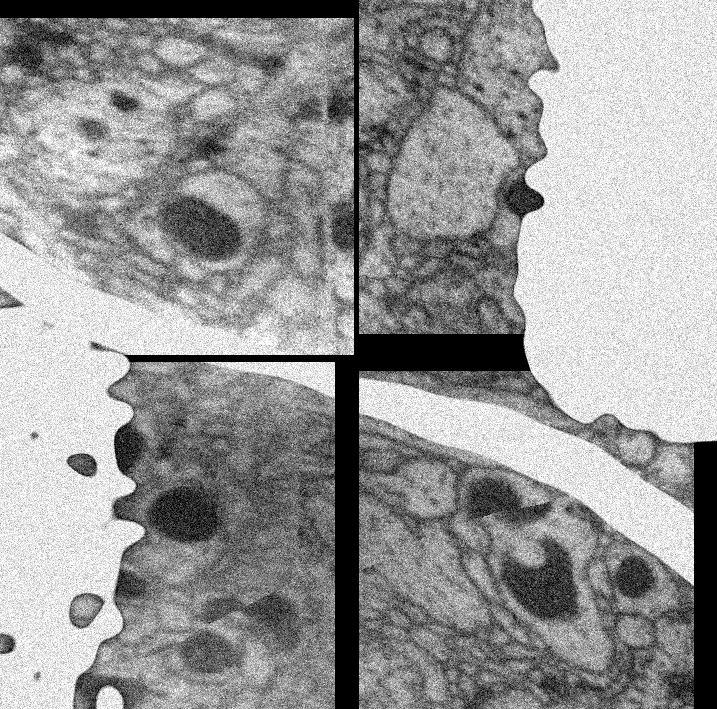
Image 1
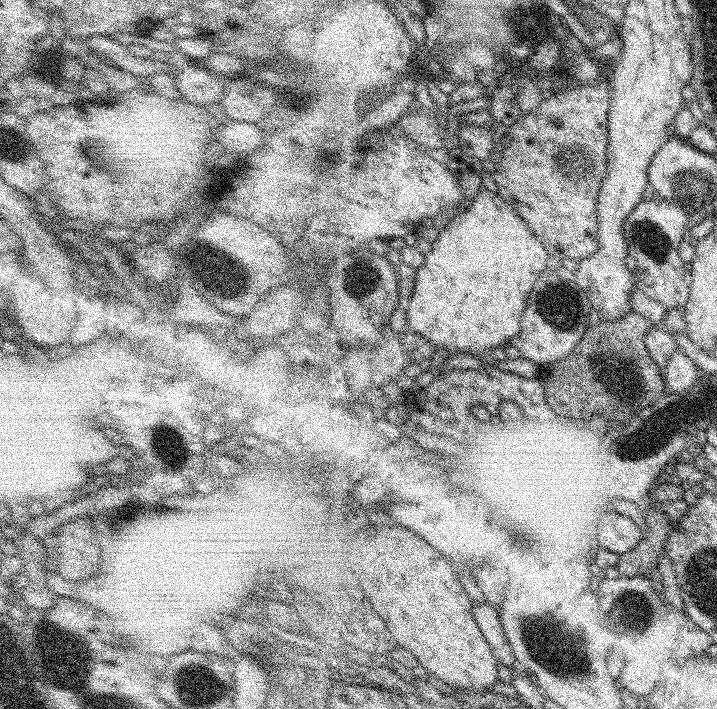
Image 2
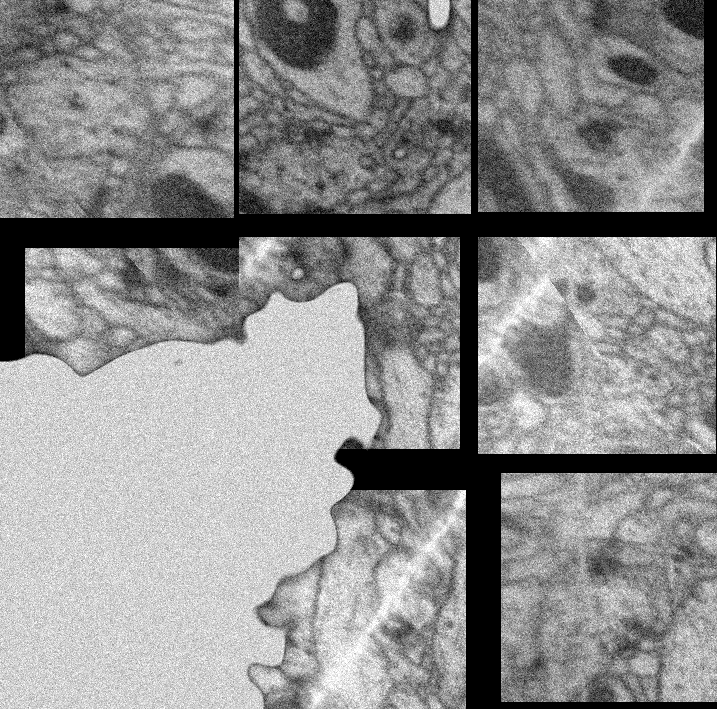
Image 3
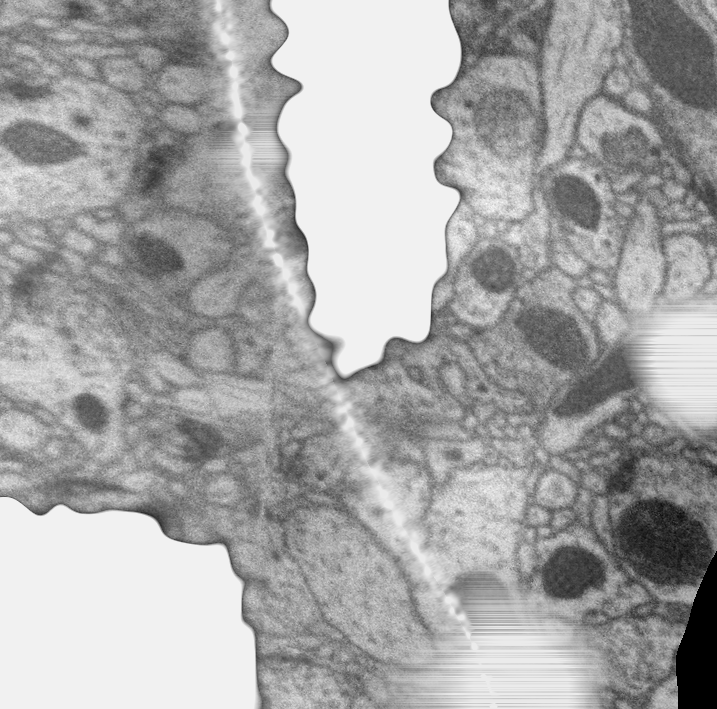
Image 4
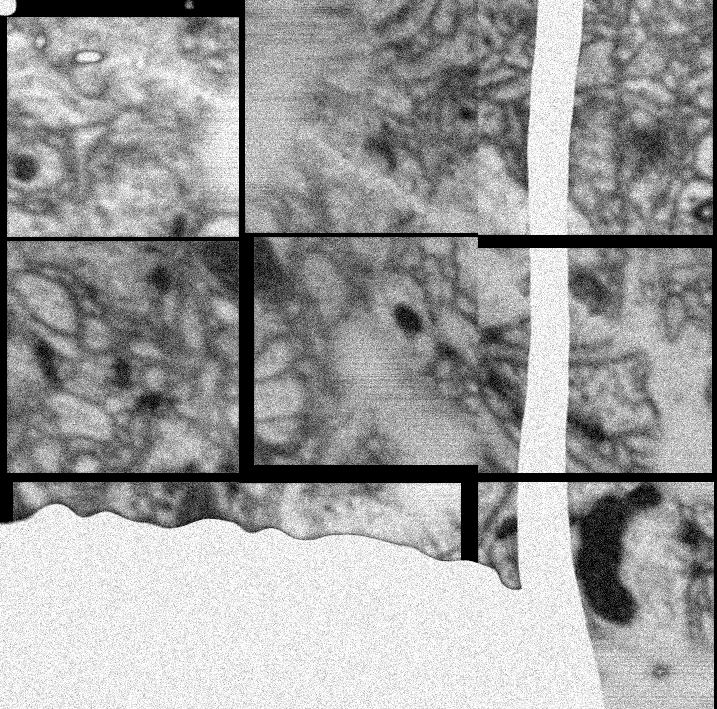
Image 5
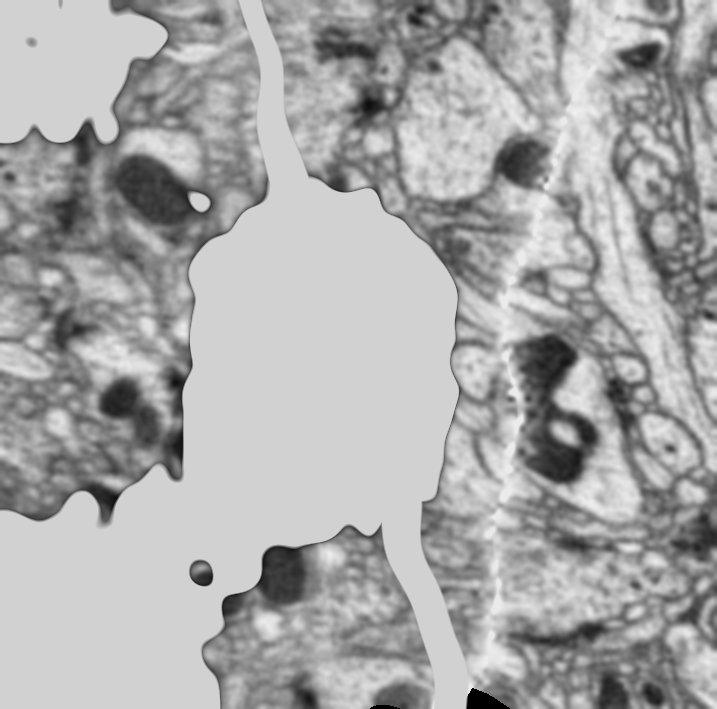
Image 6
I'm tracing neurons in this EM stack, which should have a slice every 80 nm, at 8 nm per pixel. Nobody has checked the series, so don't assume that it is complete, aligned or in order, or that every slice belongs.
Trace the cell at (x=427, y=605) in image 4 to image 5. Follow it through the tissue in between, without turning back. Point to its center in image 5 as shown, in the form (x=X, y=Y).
(x=503, y=551)

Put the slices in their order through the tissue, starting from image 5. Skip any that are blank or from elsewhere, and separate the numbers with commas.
5, 6, 3, 1, 2, 4

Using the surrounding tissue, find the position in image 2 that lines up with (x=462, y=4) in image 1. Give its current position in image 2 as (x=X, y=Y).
(x=506, y=99)

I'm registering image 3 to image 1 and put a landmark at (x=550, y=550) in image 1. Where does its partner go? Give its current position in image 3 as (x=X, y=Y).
(x=317, y=4)

